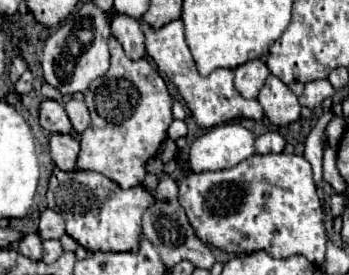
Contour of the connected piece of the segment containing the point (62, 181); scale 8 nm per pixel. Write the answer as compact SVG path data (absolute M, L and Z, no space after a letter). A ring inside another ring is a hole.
M54 169L46 193L48 207L64 217L66 233L88 251L138 251L142 239L142 215L156 203L144 185L120 189L114 181L92 171L64 173Z

